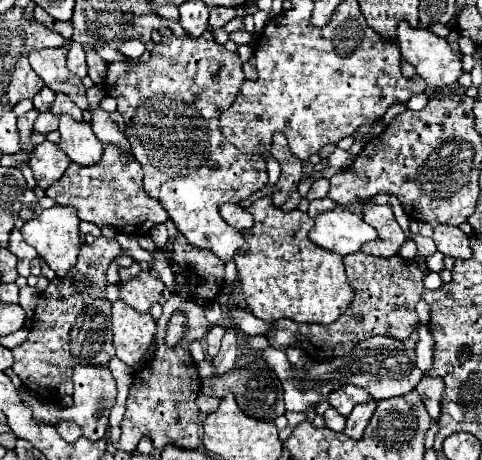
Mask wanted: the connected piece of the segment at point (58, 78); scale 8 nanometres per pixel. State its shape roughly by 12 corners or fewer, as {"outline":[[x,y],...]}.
{"outline":[[69,44],[33,50],[29,64],[53,92],[87,110],[81,78],[65,66]]}

